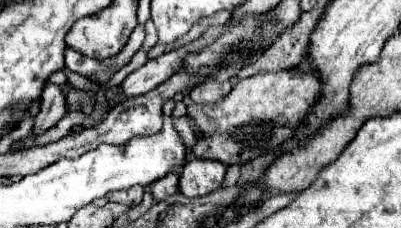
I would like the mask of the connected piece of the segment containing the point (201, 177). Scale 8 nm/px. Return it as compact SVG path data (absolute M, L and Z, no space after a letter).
M190 159L180 173L180 193L188 197L208 195L216 191L226 175L226 165L210 159Z

